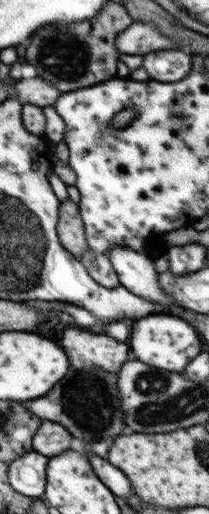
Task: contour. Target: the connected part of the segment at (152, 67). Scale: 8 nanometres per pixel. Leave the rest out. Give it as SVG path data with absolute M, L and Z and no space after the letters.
M156 51L144 57L142 67L152 79L172 83L184 79L192 71L192 57L182 51Z

